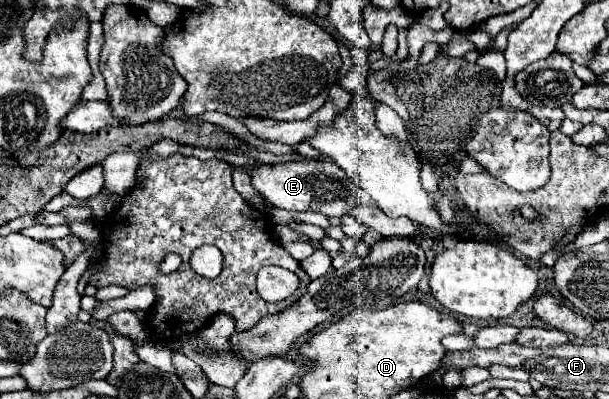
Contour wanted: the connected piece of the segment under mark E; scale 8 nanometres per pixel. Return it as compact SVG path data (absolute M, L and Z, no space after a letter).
M299 160L299 162L285 162L285 164L263 164L255 170L247 168L251 174L251 182L255 190L273 206L283 210L315 210L329 218L341 218L351 214L351 210L361 204L361 190L357 190L357 184L349 180L349 176L333 162L329 160Z

